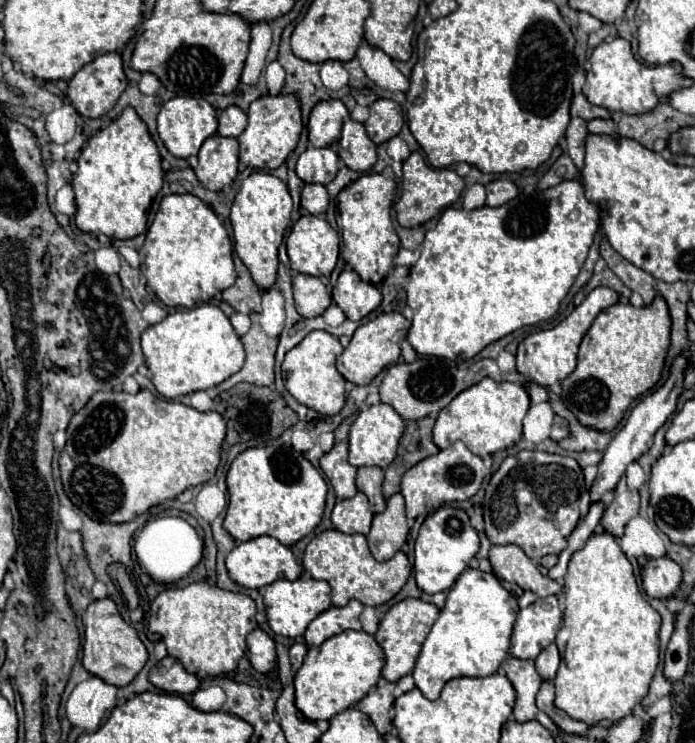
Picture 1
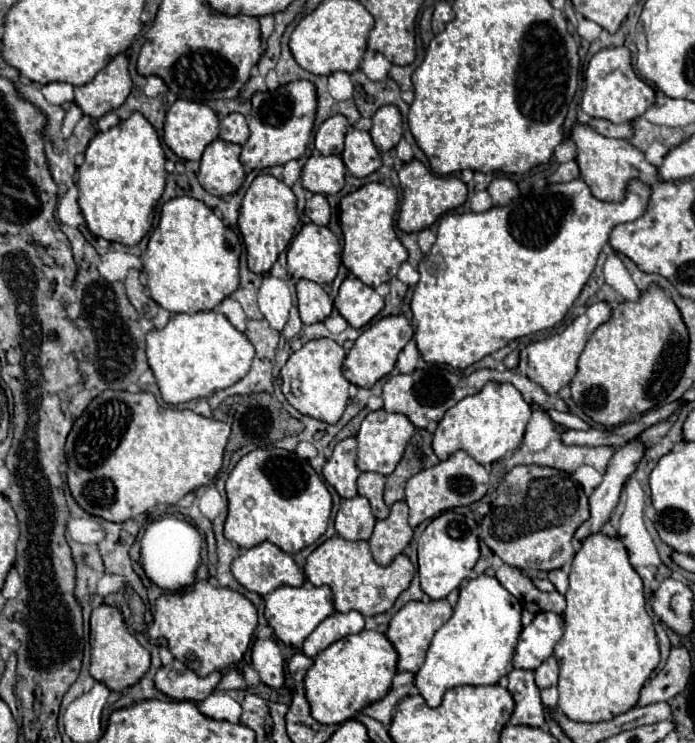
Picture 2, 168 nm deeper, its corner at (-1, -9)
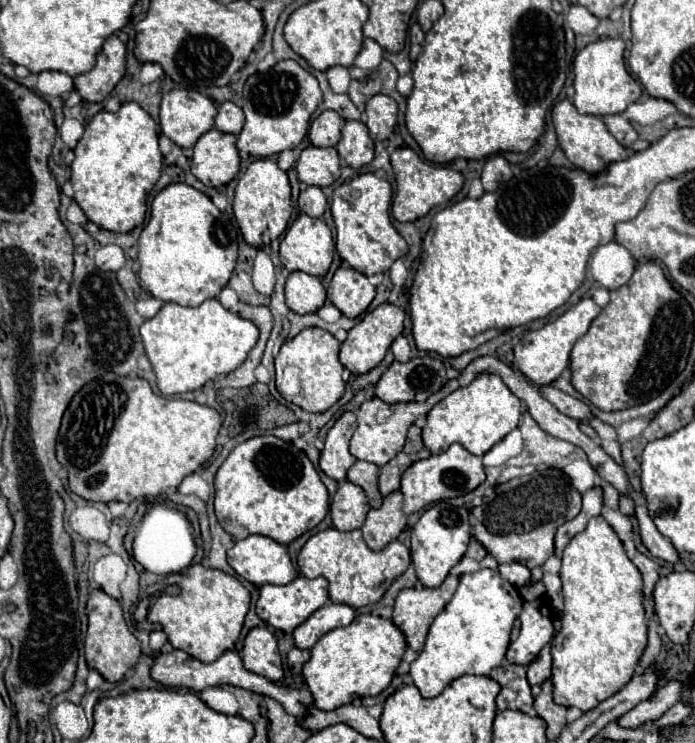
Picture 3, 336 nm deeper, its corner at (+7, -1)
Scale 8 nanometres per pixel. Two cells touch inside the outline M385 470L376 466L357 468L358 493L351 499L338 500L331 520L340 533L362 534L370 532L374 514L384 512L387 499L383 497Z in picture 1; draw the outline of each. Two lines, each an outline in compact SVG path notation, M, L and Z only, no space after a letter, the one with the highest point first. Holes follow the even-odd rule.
M376 466L357 468L356 488L367 495L372 514L382 513L387 507L387 499L383 497L383 481L385 470Z
M358 492L351 499L338 500L335 505L331 514L333 528L340 533L367 536L374 518L367 495Z

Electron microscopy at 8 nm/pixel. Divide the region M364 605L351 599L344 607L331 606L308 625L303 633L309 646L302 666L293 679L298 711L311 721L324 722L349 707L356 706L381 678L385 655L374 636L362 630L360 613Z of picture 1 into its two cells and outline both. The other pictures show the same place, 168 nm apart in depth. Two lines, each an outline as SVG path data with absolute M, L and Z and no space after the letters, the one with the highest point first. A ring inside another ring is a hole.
M351 599L344 607L331 606L308 625L303 633L304 643L309 647L322 645L326 639L344 631L361 631L360 613L364 605L358 599Z
M363 630L344 631L326 639L322 645L309 647L293 679L296 708L311 721L330 720L345 709L356 706L377 686L384 663L382 648L374 636Z

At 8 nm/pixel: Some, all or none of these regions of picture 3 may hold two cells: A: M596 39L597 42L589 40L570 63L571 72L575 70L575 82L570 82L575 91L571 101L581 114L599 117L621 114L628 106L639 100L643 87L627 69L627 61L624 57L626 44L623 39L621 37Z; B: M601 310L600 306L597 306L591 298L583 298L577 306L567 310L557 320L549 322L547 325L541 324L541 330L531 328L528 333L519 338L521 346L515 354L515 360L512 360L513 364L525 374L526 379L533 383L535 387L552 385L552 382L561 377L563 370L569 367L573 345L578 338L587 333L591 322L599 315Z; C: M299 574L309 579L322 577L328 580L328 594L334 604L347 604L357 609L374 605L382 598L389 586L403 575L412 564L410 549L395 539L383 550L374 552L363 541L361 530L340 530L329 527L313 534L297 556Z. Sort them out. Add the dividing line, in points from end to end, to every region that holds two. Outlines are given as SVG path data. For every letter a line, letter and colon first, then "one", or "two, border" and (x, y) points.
A: one
B: one
C: one

